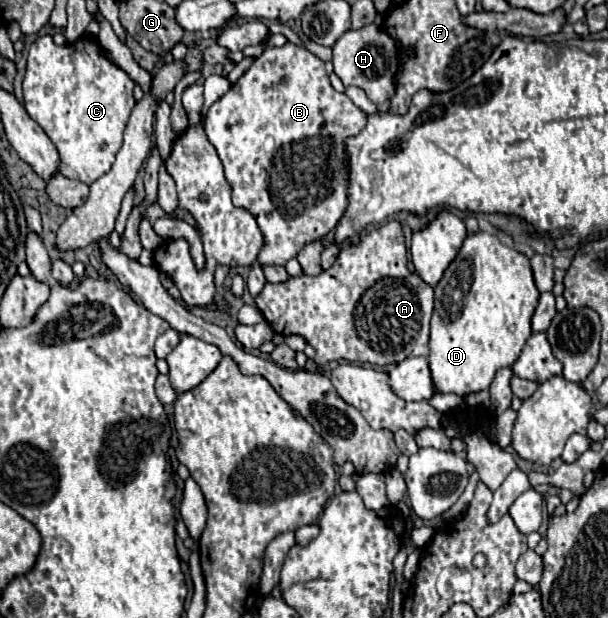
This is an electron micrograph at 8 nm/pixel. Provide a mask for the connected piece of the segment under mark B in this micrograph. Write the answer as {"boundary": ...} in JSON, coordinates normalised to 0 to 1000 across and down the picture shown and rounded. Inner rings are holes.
{"boundary":[[[469,68],[465,74],[439,78],[426,94],[416,97],[413,110],[377,142],[377,149],[370,155],[363,155],[357,165],[350,165],[350,172],[340,178],[340,184],[337,184],[337,217],[340,217],[344,230],[354,236],[357,249],[360,249],[367,269],[370,269],[370,288],[383,301],[383,330],[396,333],[396,337],[406,337],[423,353],[423,362],[426,362],[426,369],[436,382],[436,398],[433,398],[433,405],[426,408],[426,417],[423,417],[429,430],[469,430],[472,421],[488,417],[488,411],[498,405],[502,395],[531,385],[538,375],[544,375],[554,366],[558,353],[564,350],[564,343],[571,337],[571,298],[574,298],[571,294],[571,249],[567,249],[564,227],[571,220],[590,217],[597,210],[600,197],[604,197],[600,184],[567,152],[548,146],[548,139],[541,133],[541,123],[535,117],[535,100],[525,97],[521,91],[515,91],[505,78],[495,78],[482,68]]]}

